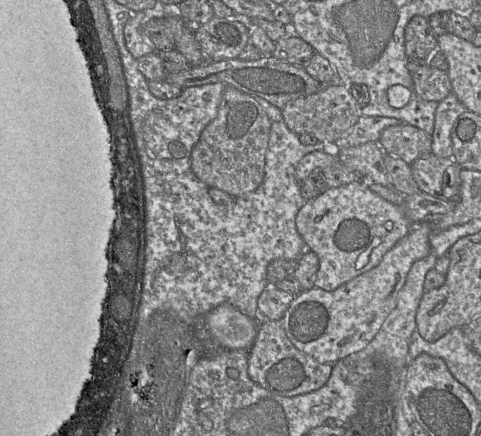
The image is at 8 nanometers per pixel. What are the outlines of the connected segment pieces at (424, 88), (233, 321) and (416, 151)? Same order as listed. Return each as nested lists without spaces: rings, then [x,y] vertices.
[[[425,63],[412,73],[416,94],[425,101],[440,102],[452,93],[448,72]]]
[[[229,303],[215,307],[205,318],[211,335],[224,350],[251,349],[256,340],[253,318]]]
[[[405,123],[384,129],[378,144],[386,155],[399,157],[409,165],[432,153],[432,135]]]

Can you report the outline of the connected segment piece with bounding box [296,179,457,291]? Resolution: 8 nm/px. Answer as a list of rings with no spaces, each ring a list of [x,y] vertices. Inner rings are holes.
[[[360,179],[339,187],[328,187],[314,199],[307,200],[296,215],[296,228],[304,240],[307,250],[314,252],[319,259],[319,268],[315,275],[314,286],[325,291],[334,291],[341,285],[376,267],[383,256],[405,237],[413,223],[421,223],[443,216],[452,211],[457,201],[441,199],[419,191],[412,196],[405,196],[400,206],[385,200]]]

